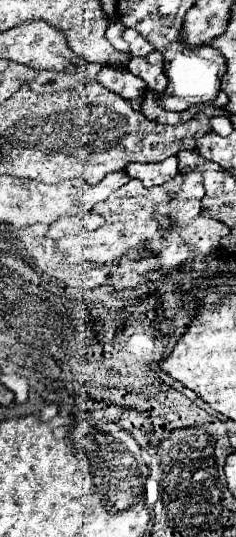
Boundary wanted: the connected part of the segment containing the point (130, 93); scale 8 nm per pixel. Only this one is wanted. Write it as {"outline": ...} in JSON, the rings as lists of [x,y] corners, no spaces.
{"outline":[[[103,67],[97,73],[97,79],[123,99],[141,99],[147,91],[147,85],[139,81],[139,77],[131,75],[127,69],[113,69],[113,67]]]}

